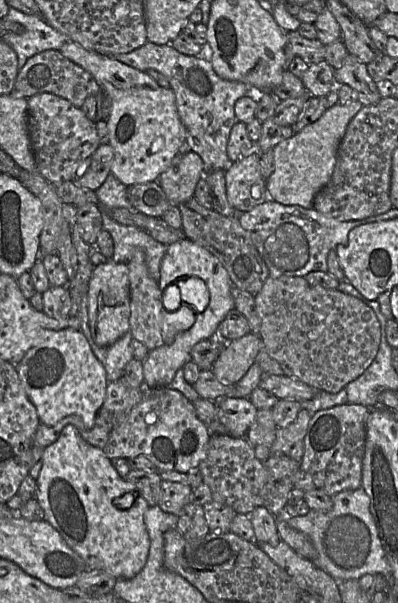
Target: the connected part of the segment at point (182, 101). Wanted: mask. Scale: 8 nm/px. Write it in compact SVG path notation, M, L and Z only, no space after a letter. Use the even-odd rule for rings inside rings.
M147 41L136 50L119 54L115 60L140 71L156 70L164 75L175 94L175 103L181 122L187 130L185 148L198 154L204 165L204 173L227 170L232 162L227 155L227 143L235 116L235 102L247 95L251 86L219 77L211 61L203 56L188 56L178 52L170 44L158 45Z

